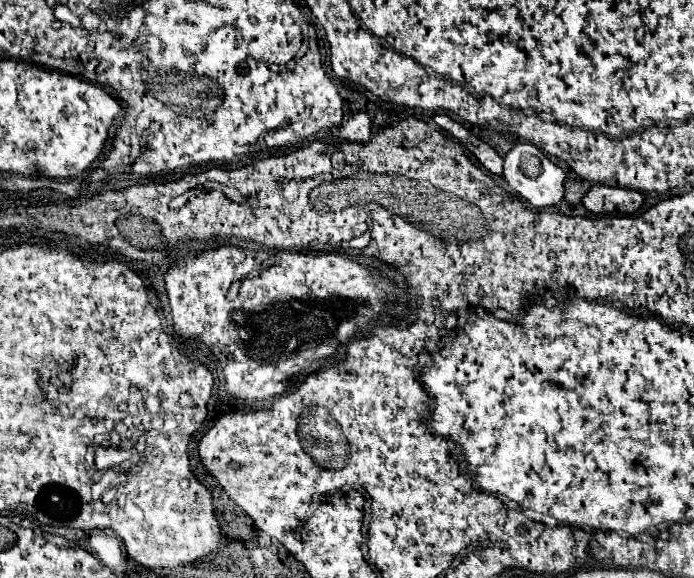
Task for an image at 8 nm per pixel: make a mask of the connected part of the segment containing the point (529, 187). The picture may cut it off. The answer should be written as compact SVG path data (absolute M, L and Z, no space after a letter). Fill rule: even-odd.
M517 143L511 151L507 151L507 155L503 157L503 179L511 189L515 189L537 209L557 205L563 199L565 173L531 143Z

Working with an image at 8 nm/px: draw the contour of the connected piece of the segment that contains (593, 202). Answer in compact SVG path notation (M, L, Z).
M605 185L591 187L583 197L585 209L597 215L633 215L641 208L643 202L644 195L639 191L615 189Z

